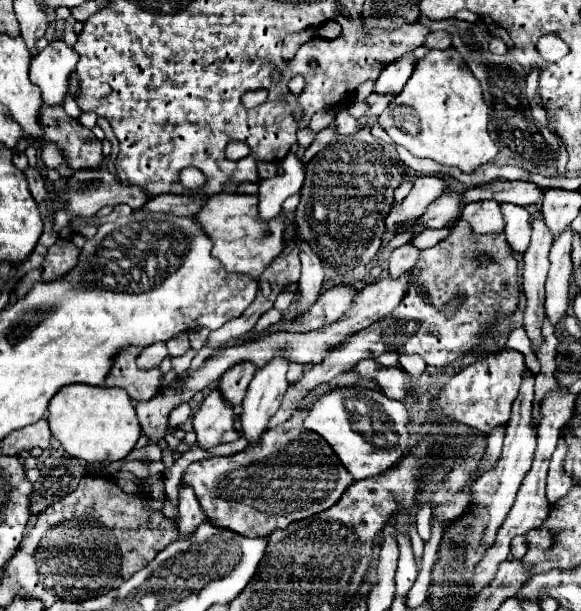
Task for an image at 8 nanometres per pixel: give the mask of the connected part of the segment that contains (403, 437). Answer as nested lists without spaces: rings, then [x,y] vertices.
[[[336,385],[312,401],[312,413],[304,419],[304,427],[324,437],[348,473],[360,481],[388,471],[402,459],[410,437],[410,413],[402,401],[392,401],[380,391],[356,385]]]

